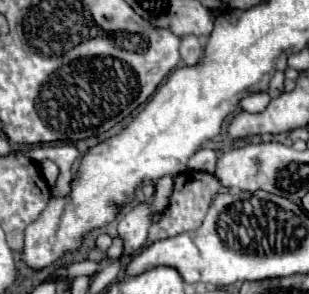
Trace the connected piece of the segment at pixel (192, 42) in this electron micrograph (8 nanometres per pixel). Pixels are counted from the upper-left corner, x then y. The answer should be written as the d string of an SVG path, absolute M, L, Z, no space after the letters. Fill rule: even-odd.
M194 35L180 39L180 57L186 65L196 65L202 57L202 41Z

